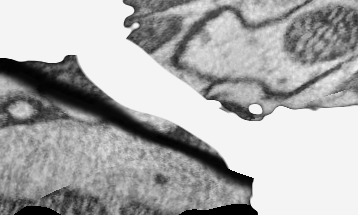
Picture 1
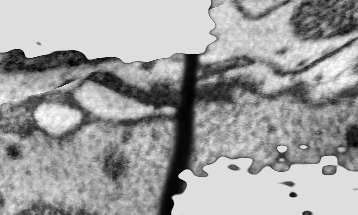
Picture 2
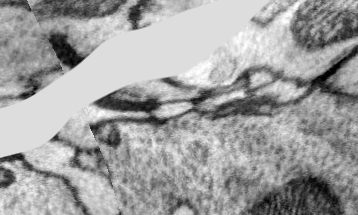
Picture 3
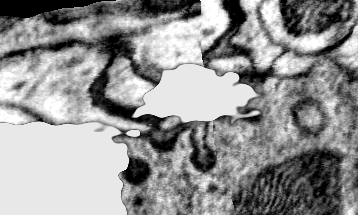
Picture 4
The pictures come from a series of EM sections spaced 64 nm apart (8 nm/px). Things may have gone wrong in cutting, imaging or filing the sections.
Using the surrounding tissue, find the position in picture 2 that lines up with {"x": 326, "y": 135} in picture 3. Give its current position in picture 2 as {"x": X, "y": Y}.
{"x": 321, "y": 124}

